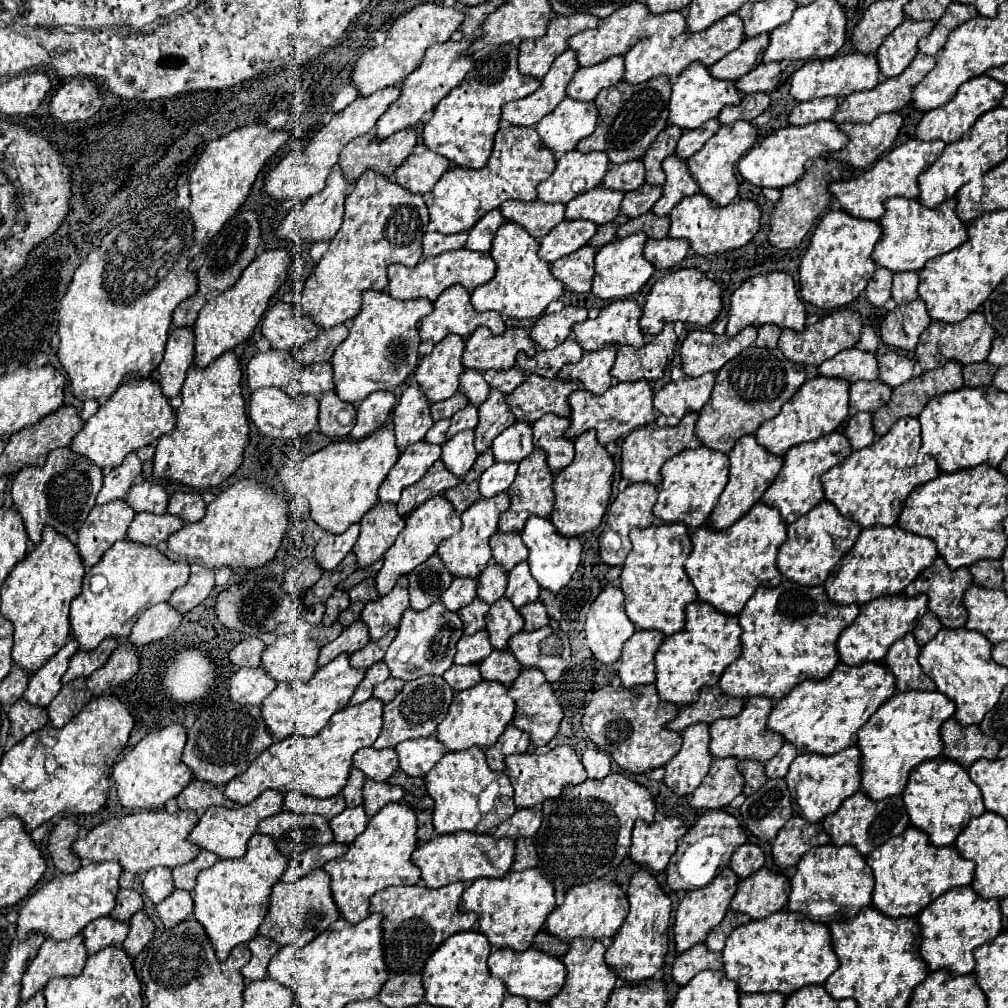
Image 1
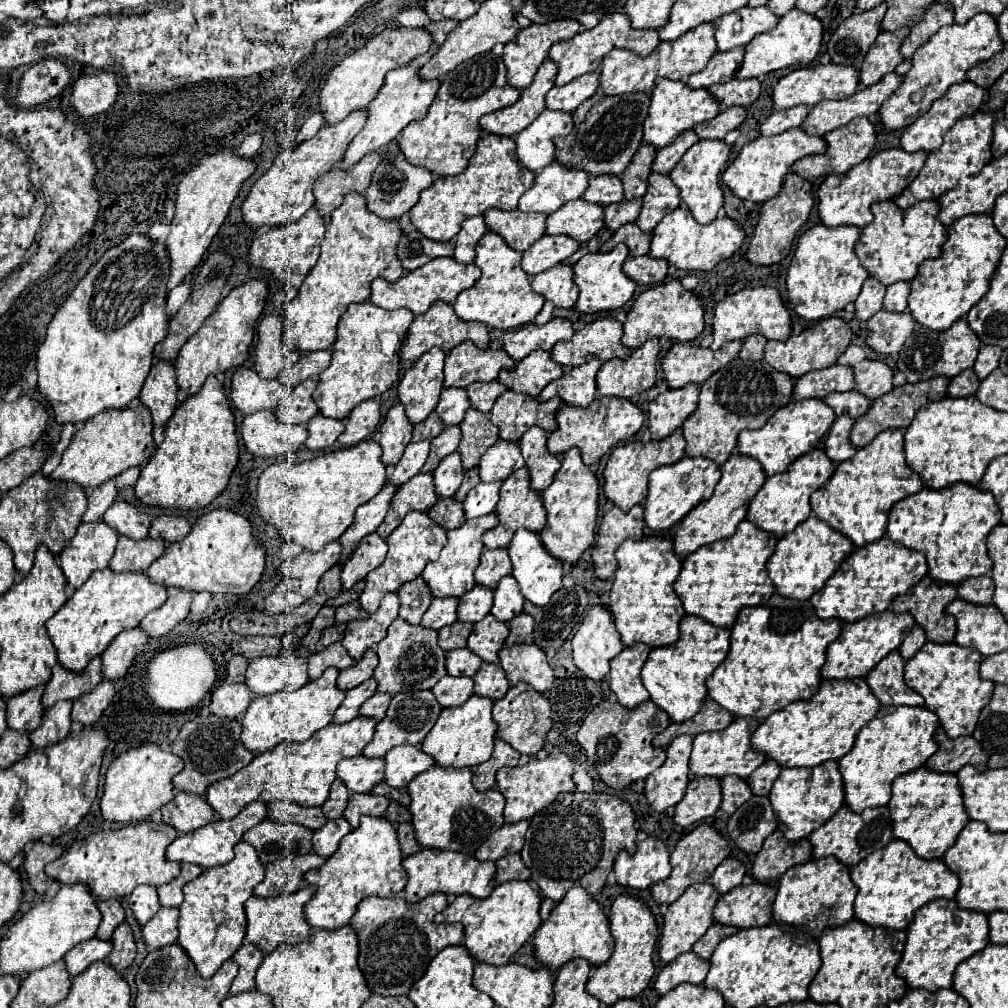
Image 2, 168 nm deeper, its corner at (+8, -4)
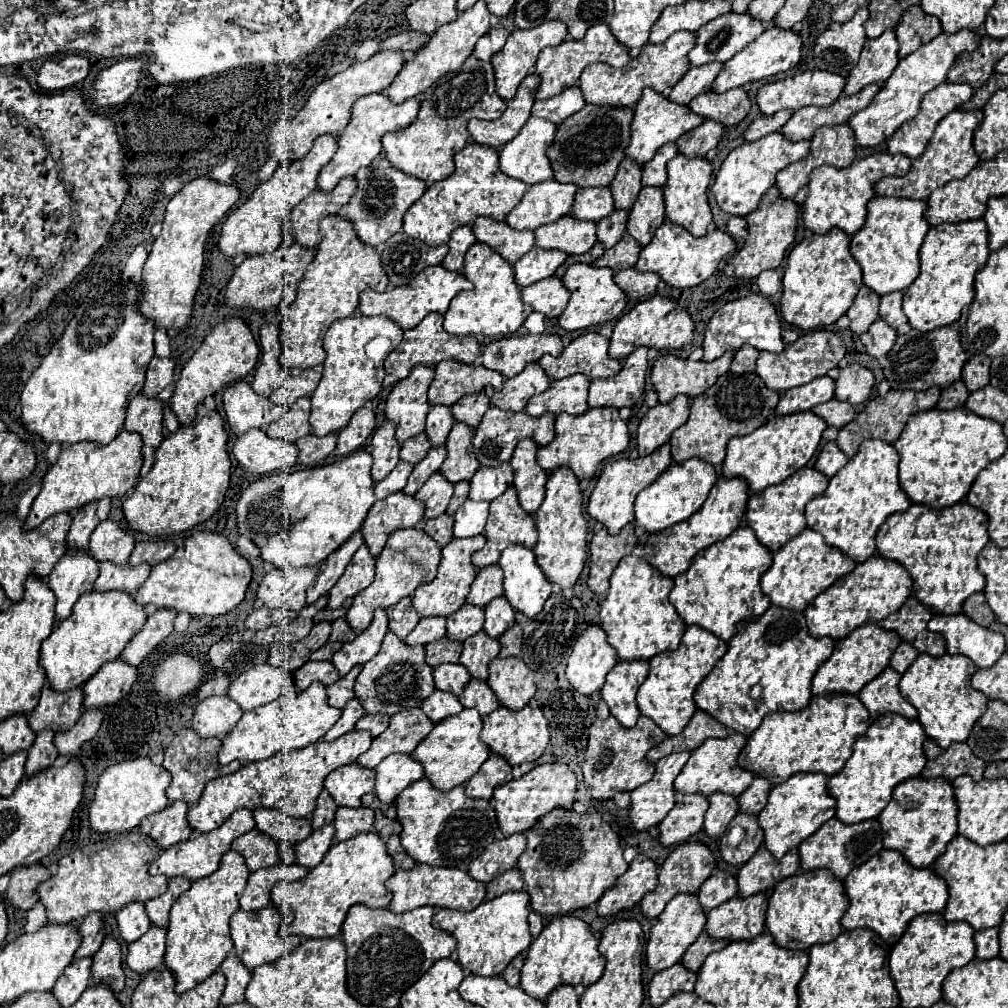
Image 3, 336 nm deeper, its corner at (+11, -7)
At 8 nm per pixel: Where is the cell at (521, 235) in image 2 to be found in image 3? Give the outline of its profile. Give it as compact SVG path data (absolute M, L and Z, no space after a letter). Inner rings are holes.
M489 216L475 218L473 232L479 242L493 246L509 264L515 264L535 246L531 230L515 230L507 222L497 222Z

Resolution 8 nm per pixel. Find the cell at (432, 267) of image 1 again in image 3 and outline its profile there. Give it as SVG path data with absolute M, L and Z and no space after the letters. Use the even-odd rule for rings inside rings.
M441 264L439 266L429 266L425 270L421 270L411 284L407 286L399 286L393 290L385 290L385 292L375 292L371 288L361 292L361 302L359 302L359 310L365 316L377 316L377 314L385 314L391 320L395 320L403 330L415 328L427 314L431 312L439 312L445 314L445 310L449 308L451 298L461 292L461 290L471 290L473 284L461 274L461 272L451 272L445 270Z

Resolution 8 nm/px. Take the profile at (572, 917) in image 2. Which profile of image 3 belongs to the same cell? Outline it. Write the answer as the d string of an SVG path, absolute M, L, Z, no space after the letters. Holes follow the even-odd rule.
M555 916L543 932L531 942L525 964L521 968L521 988L539 998L545 1000L547 994L559 986L559 984L583 984L589 986L597 982L605 970L605 958L597 950L599 940L595 938L591 926L583 922L577 916Z

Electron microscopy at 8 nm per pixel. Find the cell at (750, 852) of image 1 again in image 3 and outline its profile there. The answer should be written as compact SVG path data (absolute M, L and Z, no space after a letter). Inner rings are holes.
M715 870L711 874L711 878L707 878L707 882L703 882L697 896L699 896L699 902L705 908L705 912L709 912L709 910L717 908L719 904L727 902L729 898L737 896L737 878L731 872Z

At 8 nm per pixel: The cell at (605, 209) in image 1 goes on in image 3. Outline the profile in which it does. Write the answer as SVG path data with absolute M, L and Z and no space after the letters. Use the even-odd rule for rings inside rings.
M563 216L535 230L535 244L547 250L563 250L567 254L583 254L595 244L595 222L583 222Z

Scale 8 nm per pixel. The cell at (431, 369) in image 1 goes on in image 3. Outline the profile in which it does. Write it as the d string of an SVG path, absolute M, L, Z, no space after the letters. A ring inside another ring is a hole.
M417 364L407 378L399 380L393 386L385 402L385 416L397 424L399 442L405 442L407 438L425 430L425 418L431 408L427 400L427 390L433 376L433 366Z

